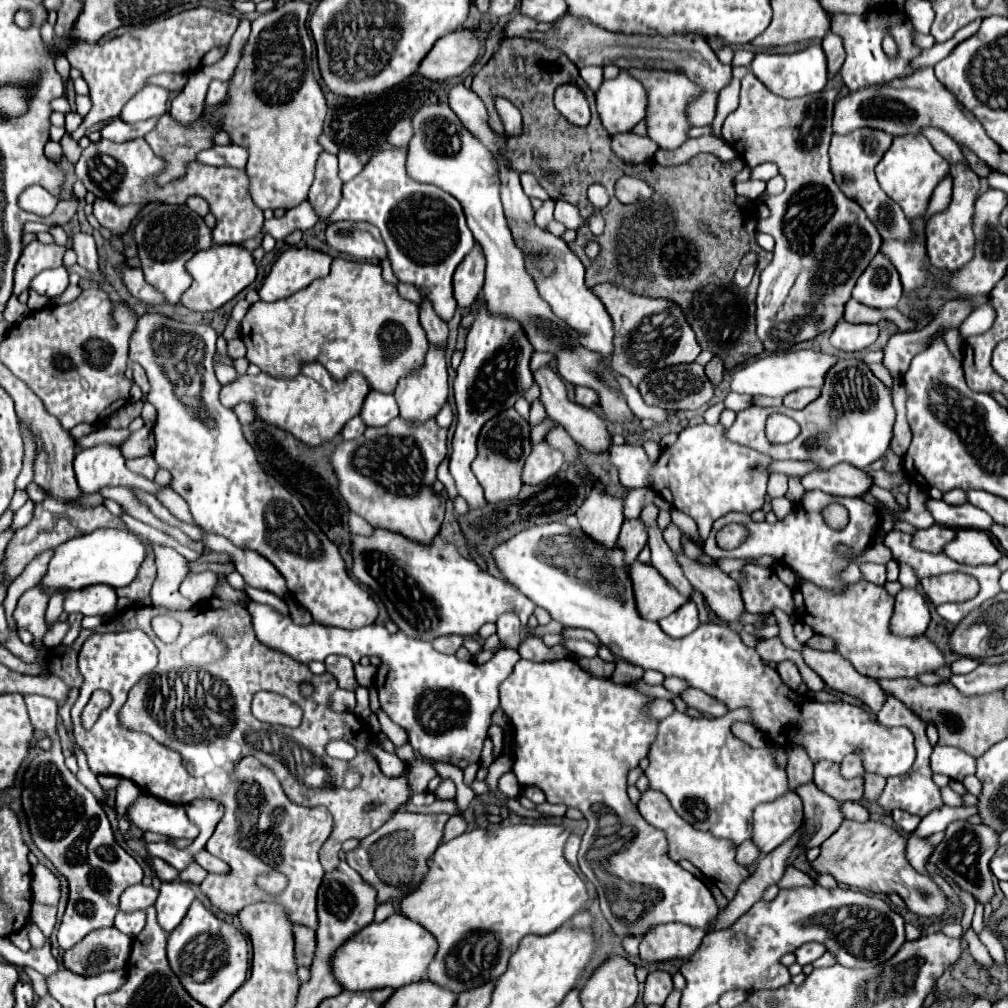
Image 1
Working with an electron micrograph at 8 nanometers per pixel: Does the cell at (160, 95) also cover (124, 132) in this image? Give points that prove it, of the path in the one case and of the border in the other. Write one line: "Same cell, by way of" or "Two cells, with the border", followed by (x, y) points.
Two cells, with the border (119, 117), (121, 118), (121, 120), (124, 120), (127, 124), (136, 124), (137, 122), (144, 122), (145, 120), (155, 118), (158, 119)

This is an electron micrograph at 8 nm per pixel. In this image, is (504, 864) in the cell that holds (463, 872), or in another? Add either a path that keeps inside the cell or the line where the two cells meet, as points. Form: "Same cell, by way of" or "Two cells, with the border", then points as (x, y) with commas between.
Same cell, by way of (483, 869)

